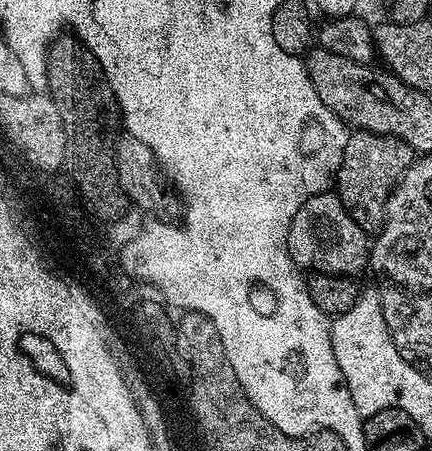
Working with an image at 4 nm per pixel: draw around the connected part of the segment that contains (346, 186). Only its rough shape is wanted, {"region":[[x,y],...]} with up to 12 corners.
{"region":[[349,133],[334,190],[376,232],[413,161],[389,134]]}

